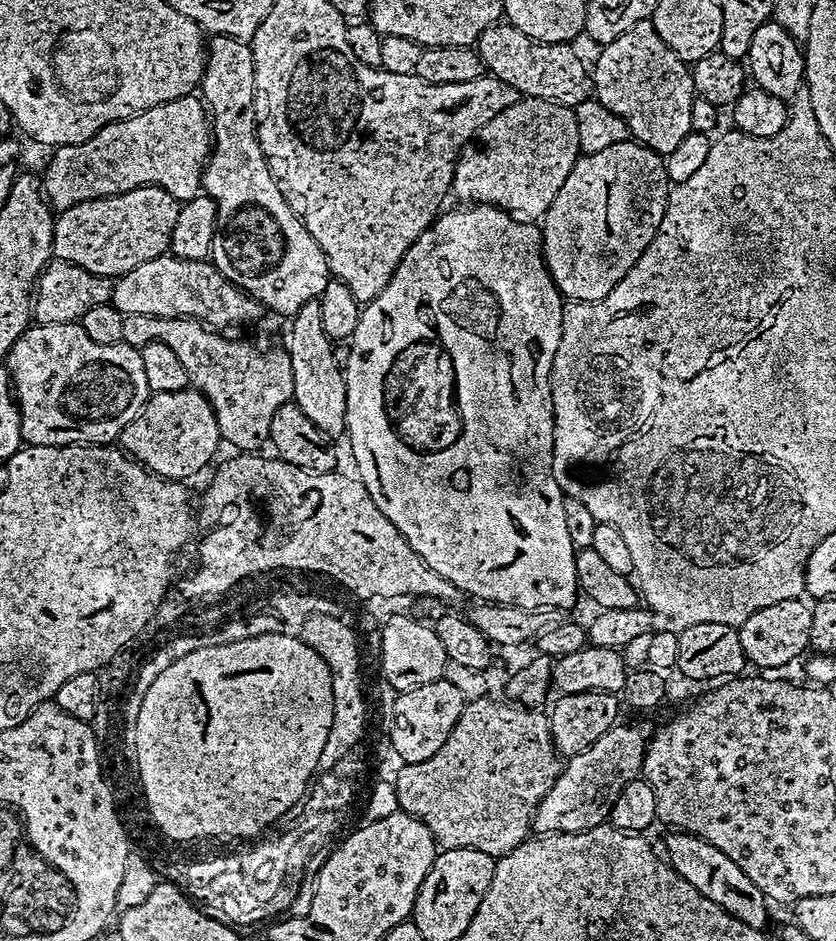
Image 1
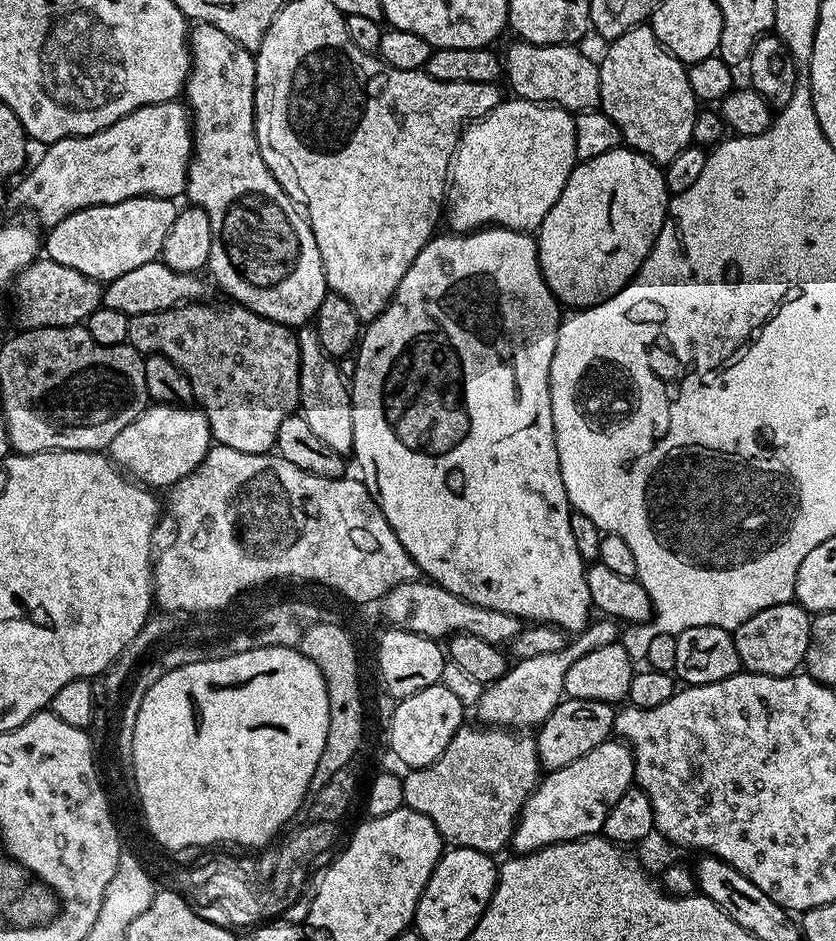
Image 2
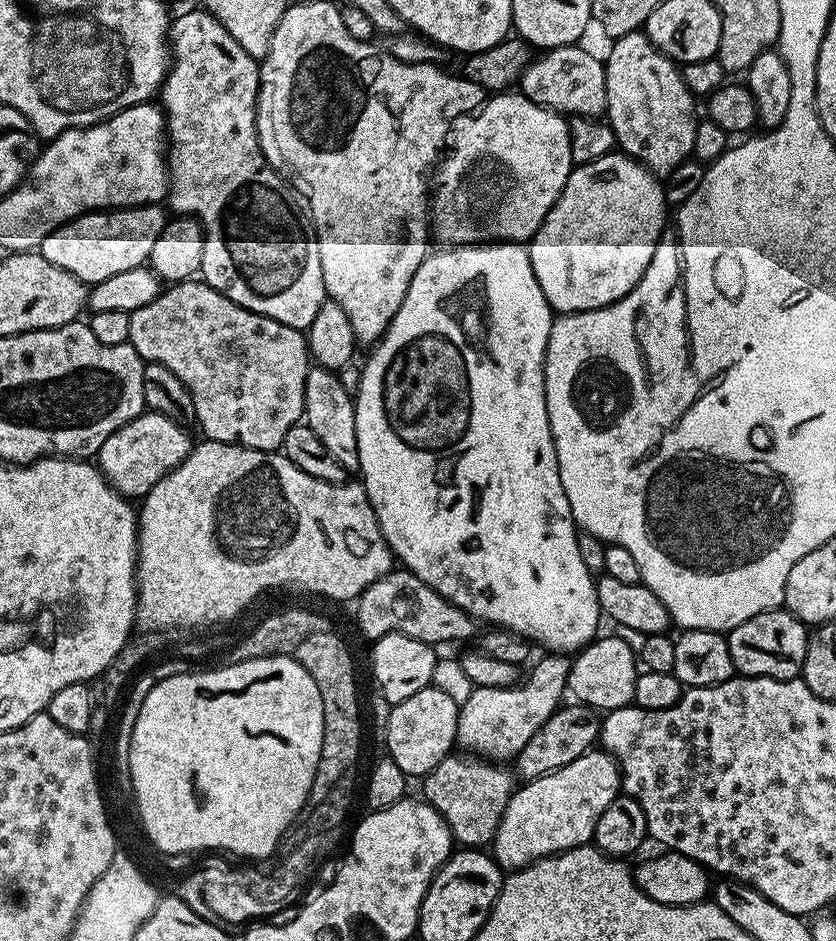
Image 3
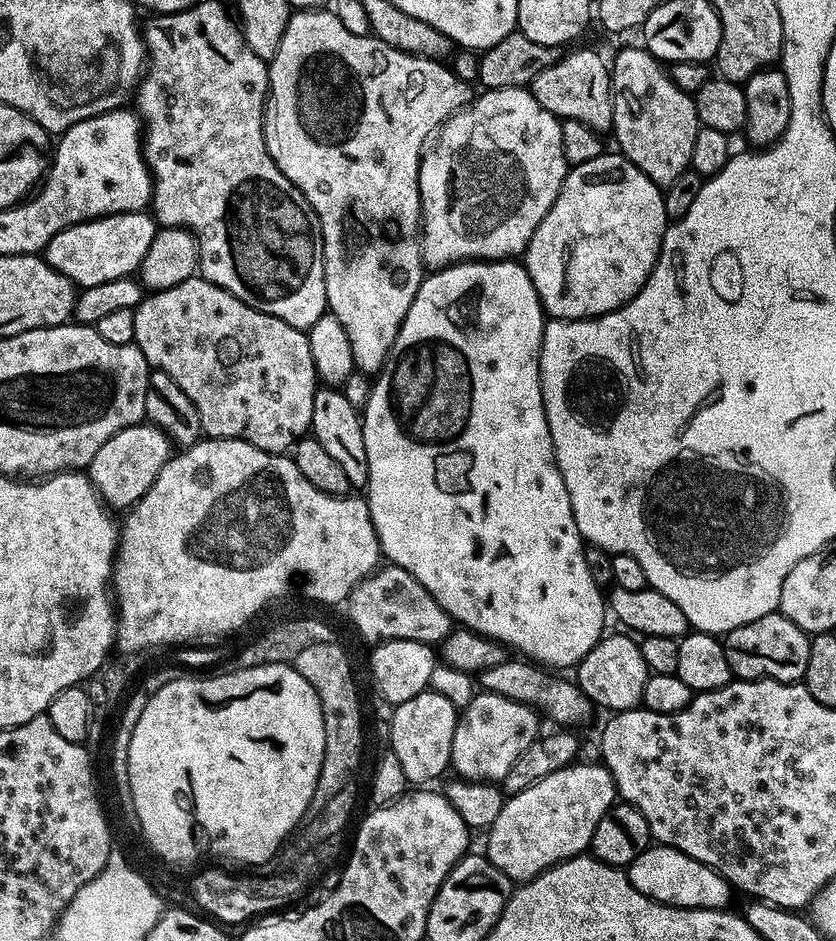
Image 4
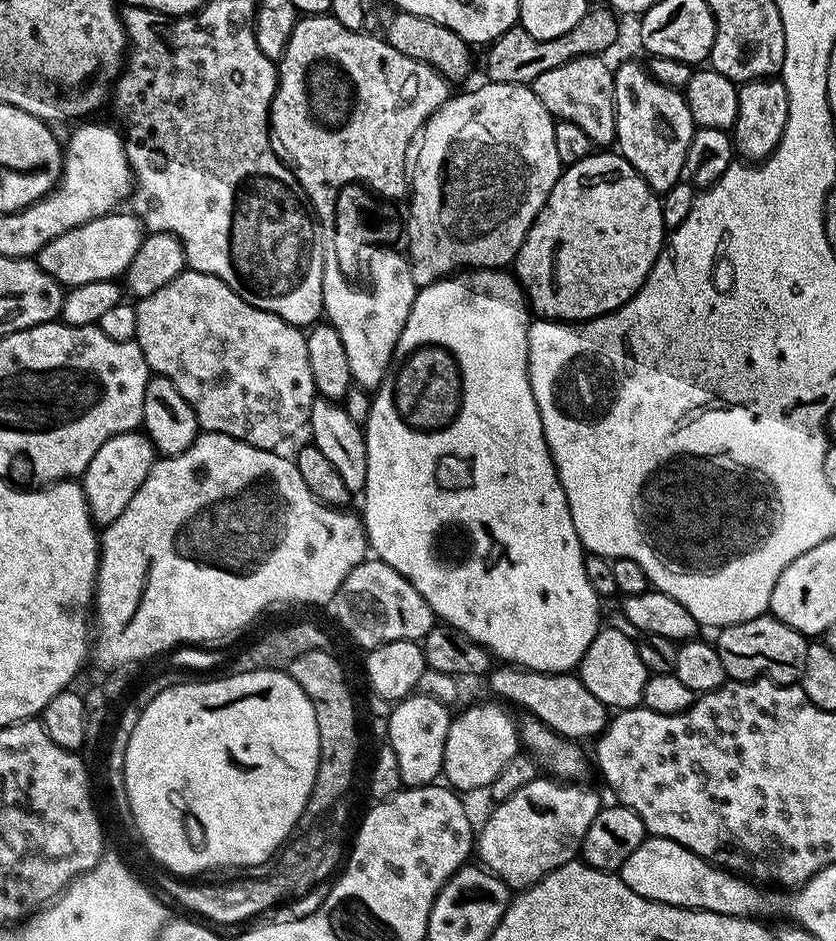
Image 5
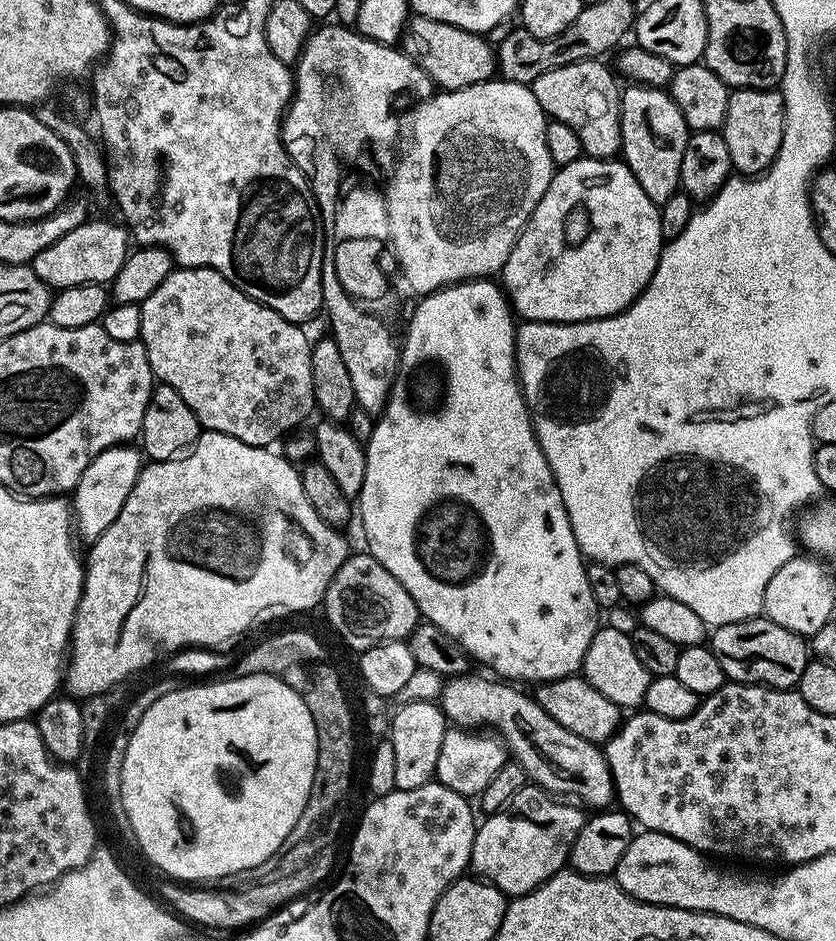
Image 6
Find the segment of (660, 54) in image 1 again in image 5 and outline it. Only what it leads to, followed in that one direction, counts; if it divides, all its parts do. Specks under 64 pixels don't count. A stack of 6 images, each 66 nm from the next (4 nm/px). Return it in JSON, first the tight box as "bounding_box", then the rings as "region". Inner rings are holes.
{"bounding_box":[612,60,698,194],"region":[[[632,60],[626,61],[625,64],[615,65],[612,89],[616,107],[614,144],[619,155],[624,156],[626,162],[634,166],[634,170],[638,170],[638,174],[652,187],[653,192],[657,194],[669,192],[674,185],[681,183],[685,175],[686,150],[690,150],[690,138],[694,138],[698,127],[690,114],[690,106],[685,93],[670,86],[662,86],[662,82],[655,80],[643,63],[635,64]]]}

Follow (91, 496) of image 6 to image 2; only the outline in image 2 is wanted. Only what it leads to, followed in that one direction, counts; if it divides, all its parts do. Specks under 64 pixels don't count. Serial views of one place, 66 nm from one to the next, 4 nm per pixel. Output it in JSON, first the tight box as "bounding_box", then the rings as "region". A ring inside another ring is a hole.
{"bounding_box":[106,402,213,490],"region":[[[152,402],[130,426],[114,434],[106,452],[131,479],[153,490],[167,490],[204,461],[213,443],[210,422],[199,407]]]}

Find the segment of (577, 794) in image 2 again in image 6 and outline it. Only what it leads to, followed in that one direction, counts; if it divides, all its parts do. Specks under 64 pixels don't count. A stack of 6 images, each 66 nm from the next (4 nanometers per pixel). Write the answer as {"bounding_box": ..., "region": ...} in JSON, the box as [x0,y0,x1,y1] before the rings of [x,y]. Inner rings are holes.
{"bounding_box":[471,782,585,897],"region":[[[529,782],[514,794],[502,814],[489,815],[485,819],[488,821],[477,827],[471,867],[477,868],[480,871],[477,873],[489,884],[496,885],[505,897],[524,896],[569,863],[574,838],[578,838],[585,819],[583,807],[565,802]]]}

